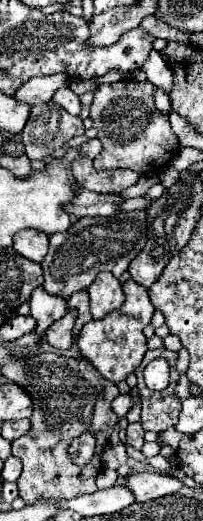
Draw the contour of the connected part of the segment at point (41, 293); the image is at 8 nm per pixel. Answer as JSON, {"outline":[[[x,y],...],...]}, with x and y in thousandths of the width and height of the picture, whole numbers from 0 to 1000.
{"outline":[[[212,549],[163,557],[143,587],[153,587],[153,607],[182,614],[182,630],[172,630],[182,637],[222,637],[261,618],[310,610],[330,599],[320,576],[271,564],[232,564]]]}

